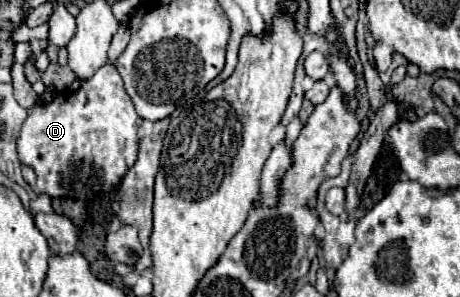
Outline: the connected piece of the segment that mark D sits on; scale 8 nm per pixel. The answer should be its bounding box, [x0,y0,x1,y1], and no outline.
[17,63,141,201]

